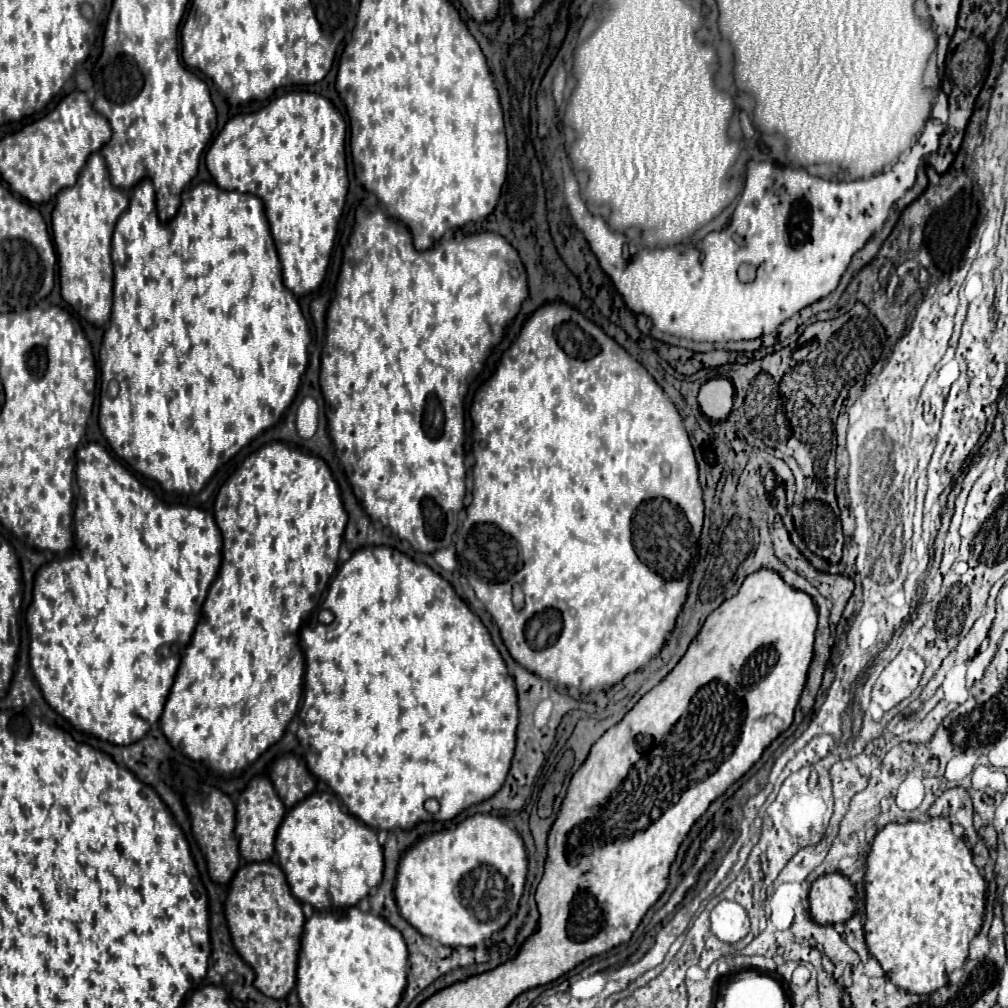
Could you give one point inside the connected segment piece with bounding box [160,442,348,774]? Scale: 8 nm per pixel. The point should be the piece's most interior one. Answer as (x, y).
(239, 682)

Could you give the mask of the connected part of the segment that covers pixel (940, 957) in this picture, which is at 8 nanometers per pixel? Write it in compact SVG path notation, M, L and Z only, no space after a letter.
M944 818L906 824L890 822L876 832L866 858L866 920L864 934L872 956L880 962L886 976L902 990L930 994L948 984L948 972L962 968L968 958L968 944L980 932L984 914L986 880L972 862L972 852L964 840L954 836Z

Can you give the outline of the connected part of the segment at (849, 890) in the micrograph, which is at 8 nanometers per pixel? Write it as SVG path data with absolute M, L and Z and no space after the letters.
M824 874L810 886L810 914L818 924L842 924L856 910L854 886L840 874Z

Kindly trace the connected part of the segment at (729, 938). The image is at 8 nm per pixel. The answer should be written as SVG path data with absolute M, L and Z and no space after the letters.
M720 900L710 914L710 930L722 942L736 944L750 930L750 920L746 910L732 900Z

